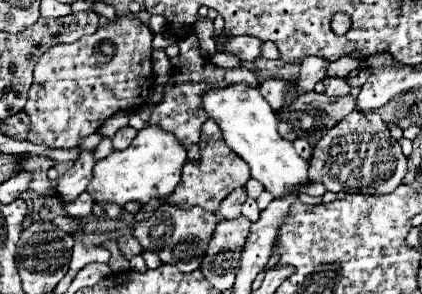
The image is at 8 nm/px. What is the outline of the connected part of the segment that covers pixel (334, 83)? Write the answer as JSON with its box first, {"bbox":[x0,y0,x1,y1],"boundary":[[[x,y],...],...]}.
{"bbox":[322,76,352,96],"boundary":[[[326,76],[322,82],[324,82],[324,86],[326,86],[326,94],[328,94],[328,96],[344,96],[344,94],[350,94],[350,90],[352,90],[352,86],[348,84],[346,78]]]}

